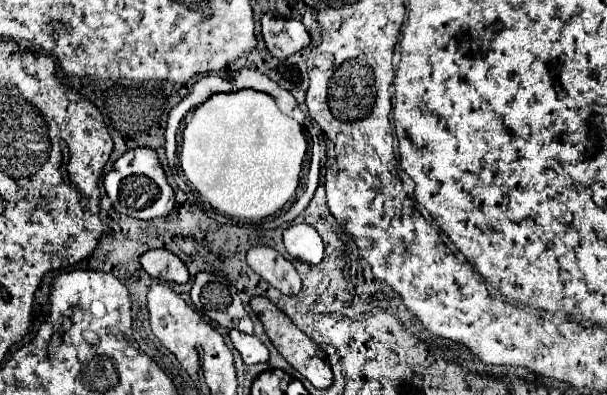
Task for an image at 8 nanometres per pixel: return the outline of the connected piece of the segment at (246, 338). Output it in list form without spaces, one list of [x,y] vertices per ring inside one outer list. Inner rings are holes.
[[[230,330],[230,338],[234,348],[242,354],[244,364],[252,366],[252,364],[260,364],[268,360],[268,348],[260,342],[258,336],[254,334],[244,334],[238,330]]]

